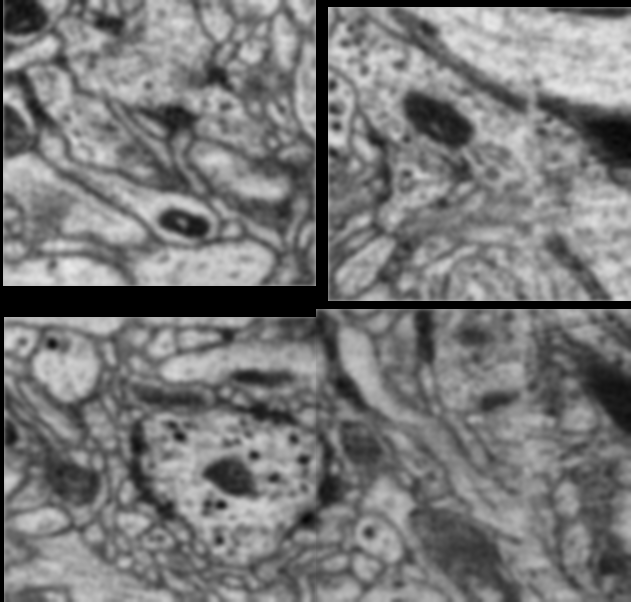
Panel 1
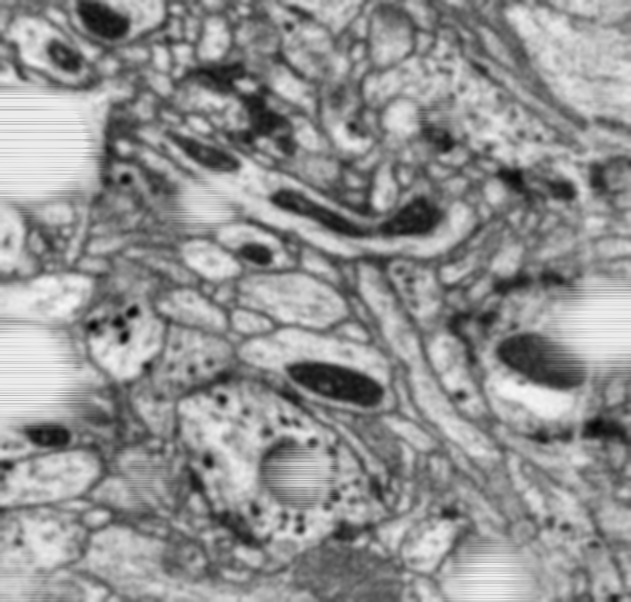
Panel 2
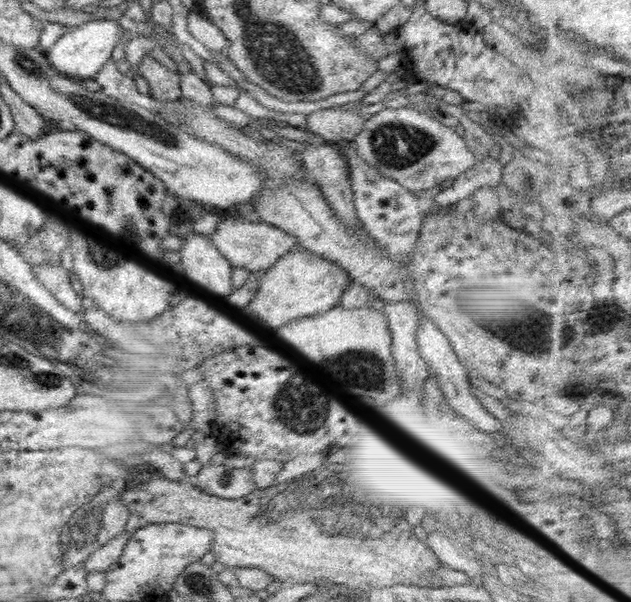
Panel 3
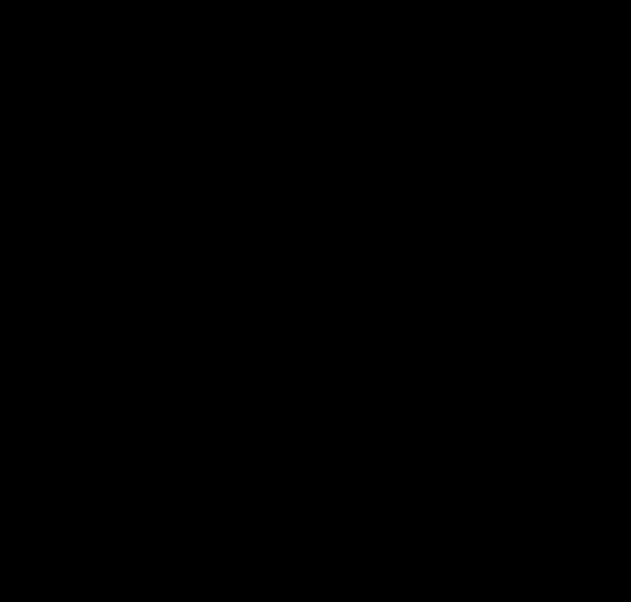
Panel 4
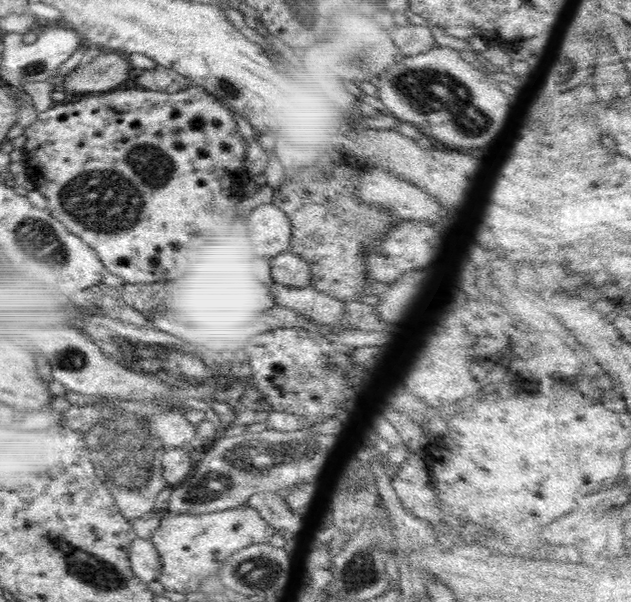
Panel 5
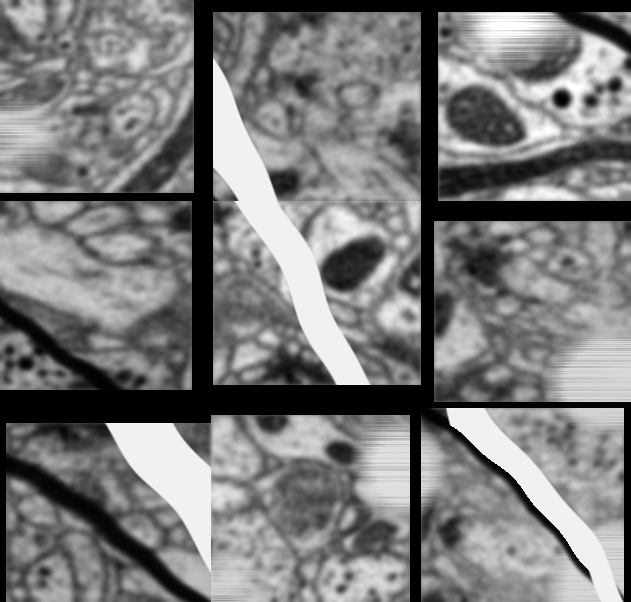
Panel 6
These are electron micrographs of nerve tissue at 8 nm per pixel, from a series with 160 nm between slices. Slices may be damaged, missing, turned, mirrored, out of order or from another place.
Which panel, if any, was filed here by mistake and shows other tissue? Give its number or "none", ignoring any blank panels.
none

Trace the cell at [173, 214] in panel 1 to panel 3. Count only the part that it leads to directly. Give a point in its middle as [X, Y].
[256, 246]

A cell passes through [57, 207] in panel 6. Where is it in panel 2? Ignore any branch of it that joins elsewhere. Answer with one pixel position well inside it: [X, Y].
[110, 8]

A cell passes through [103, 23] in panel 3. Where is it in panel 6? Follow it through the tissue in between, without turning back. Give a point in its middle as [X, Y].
[121, 246]

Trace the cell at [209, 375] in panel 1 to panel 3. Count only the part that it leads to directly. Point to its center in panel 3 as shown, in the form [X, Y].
[333, 354]

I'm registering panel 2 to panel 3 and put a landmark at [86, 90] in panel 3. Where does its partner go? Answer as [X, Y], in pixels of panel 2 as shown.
[139, 110]

